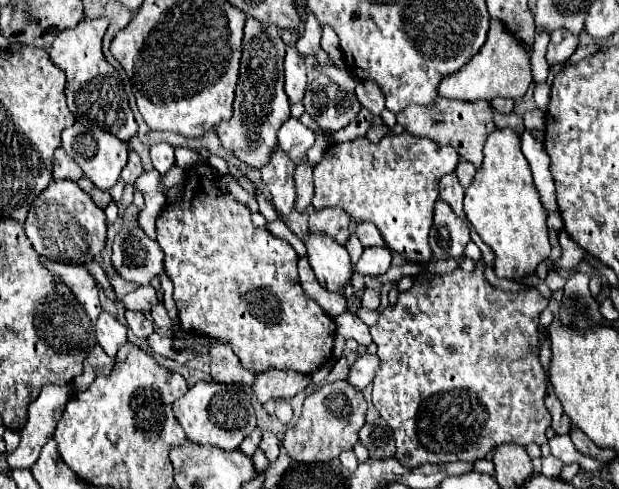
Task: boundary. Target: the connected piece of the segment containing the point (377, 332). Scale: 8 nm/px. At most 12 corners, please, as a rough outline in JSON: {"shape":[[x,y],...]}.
{"shape":[[457,267],[371,327],[405,469],[547,443],[537,289]]}

